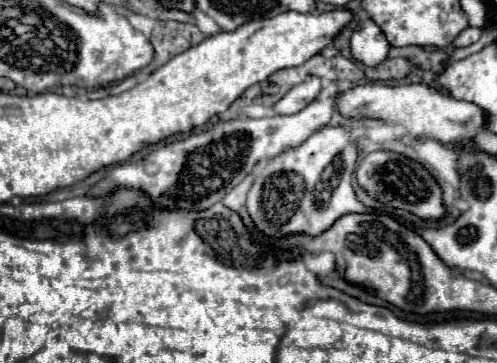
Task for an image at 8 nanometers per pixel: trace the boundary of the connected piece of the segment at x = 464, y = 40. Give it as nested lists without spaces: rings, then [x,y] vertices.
[[[467,27],[455,41],[453,41],[453,47],[467,47],[467,45],[471,45],[471,43],[475,43],[479,37],[481,37],[481,29],[477,29],[477,27]]]

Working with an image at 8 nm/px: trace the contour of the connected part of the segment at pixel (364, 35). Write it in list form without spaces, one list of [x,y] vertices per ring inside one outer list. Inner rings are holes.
[[[371,19],[359,21],[351,37],[353,59],[363,65],[375,67],[387,57],[387,51],[389,51],[389,41],[385,39],[383,31]]]

